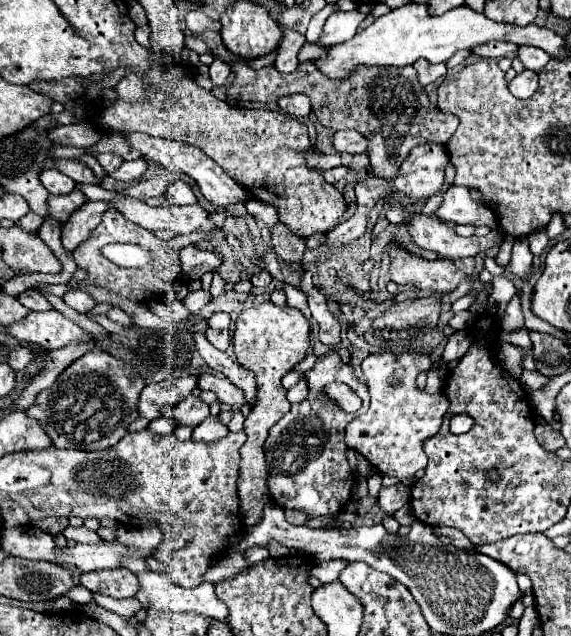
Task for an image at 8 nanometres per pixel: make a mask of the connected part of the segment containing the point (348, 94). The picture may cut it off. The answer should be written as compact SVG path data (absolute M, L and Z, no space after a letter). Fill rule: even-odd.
M245 62L231 64L235 72L235 80L227 90L229 98L249 100L249 102L277 102L281 96L291 94L307 94L311 100L311 110L317 120L331 130L353 128L361 132L369 144L367 154L377 178L393 180L399 176L399 168L407 158L409 150L423 142L447 144L453 136L459 120L455 116L441 112L435 104L429 102L425 88L417 80L417 72L413 66L407 68L359 68L351 80L343 84L335 84L327 80L313 62L303 62L291 76L283 76L275 70L275 66L265 66L261 70L253 70Z

